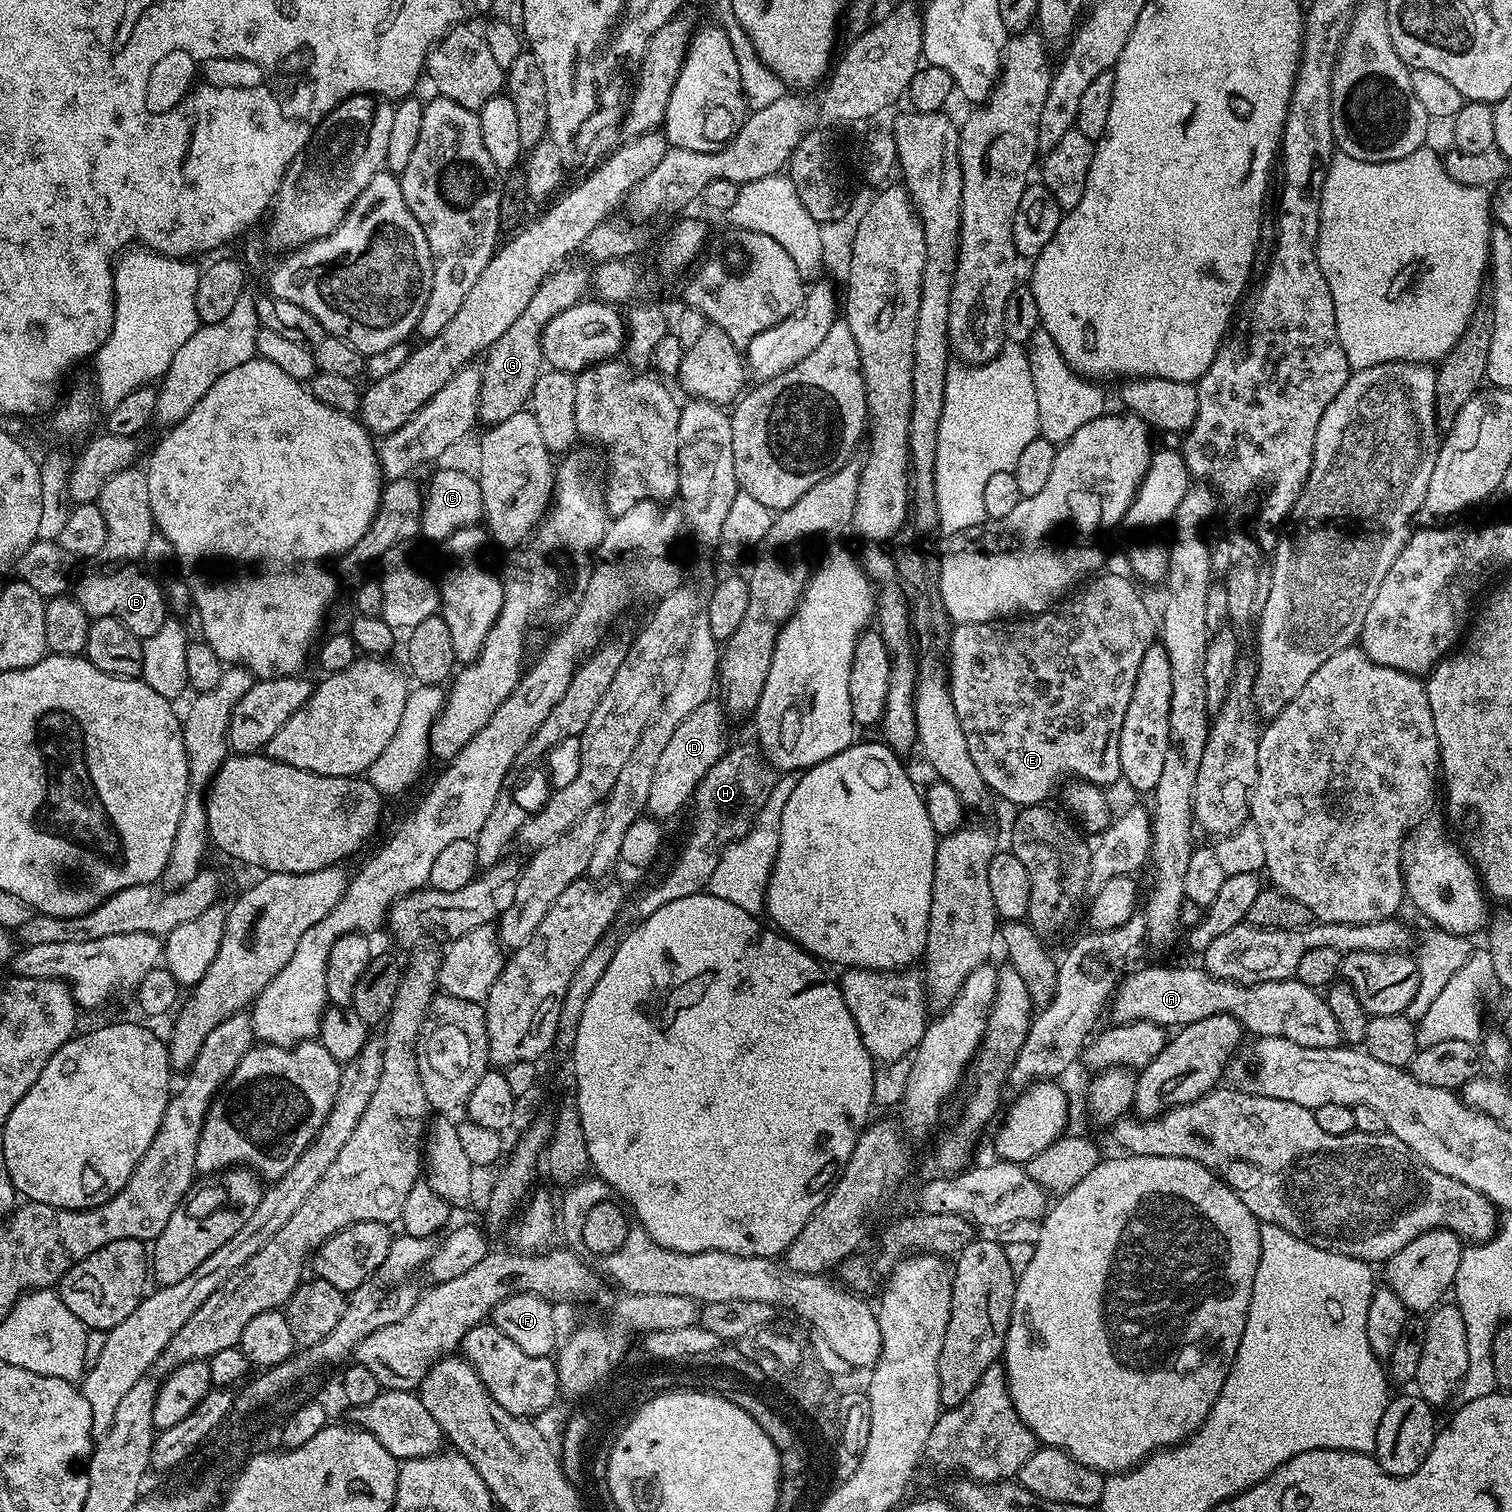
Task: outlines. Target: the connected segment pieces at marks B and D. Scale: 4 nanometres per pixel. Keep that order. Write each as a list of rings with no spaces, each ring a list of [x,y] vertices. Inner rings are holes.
[[[120,566],[117,572],[92,572],[76,584],[75,600],[92,620],[100,618],[116,619],[139,638],[156,634],[164,621],[169,619],[170,609],[164,598],[164,589],[155,584],[144,572],[135,572],[135,567]]]
[[[715,699],[707,700],[679,724],[678,730],[674,730],[669,744],[658,757],[658,766],[654,766],[646,809],[649,817],[660,822],[670,819],[683,804],[685,807],[691,801],[702,778],[724,757],[724,716],[725,709]]]

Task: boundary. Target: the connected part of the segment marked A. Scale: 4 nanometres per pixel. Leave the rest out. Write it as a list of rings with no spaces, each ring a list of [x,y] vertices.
[[[1196,966],[1196,968],[1140,968],[1137,972],[1132,972],[1121,979],[1111,1001],[1110,1001],[1110,1016],[1112,1016],[1116,1024],[1133,1024],[1139,1020],[1146,1022],[1154,1022],[1161,1026],[1169,1026],[1168,1024],[1176,1024],[1175,1026],[1183,1026],[1190,1022],[1202,1022],[1202,1018],[1210,1018],[1214,1014],[1226,1014],[1233,1016],[1244,1028],[1245,1033],[1251,1034],[1253,1037],[1259,1038],[1261,1036],[1269,1036],[1270,1038],[1282,1038],[1290,1042],[1298,1042],[1298,1046],[1308,1046],[1310,1048],[1338,1048],[1341,1047],[1342,1037],[1340,1034],[1340,1027],[1338,1022],[1334,1022],[1334,1014],[1330,1014],[1330,1006],[1327,999],[1317,989],[1310,988],[1303,984],[1300,980],[1295,978],[1290,980],[1279,980],[1278,982],[1268,982],[1262,984],[1235,984],[1233,980],[1219,980],[1210,975],[1209,972],[1204,971],[1203,967]]]

